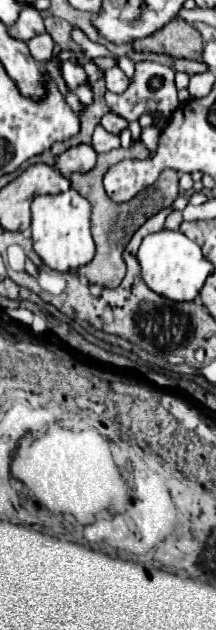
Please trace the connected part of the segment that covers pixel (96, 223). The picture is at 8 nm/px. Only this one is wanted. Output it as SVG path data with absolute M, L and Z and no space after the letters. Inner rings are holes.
M118 148L118 150L112 150L112 152L106 152L106 154L98 154L98 162L96 166L86 172L86 174L72 174L70 182L72 182L72 188L82 194L90 206L92 206L92 218L90 218L90 228L92 228L92 238L94 238L94 244L96 244L96 256L92 258L92 262L84 264L78 268L78 276L86 278L90 284L98 284L98 286L106 286L106 288L118 288L118 284L122 282L124 274L126 274L126 264L122 260L122 252L126 248L126 244L130 242L132 234L154 214L158 214L160 210L164 208L170 208L172 202L176 200L178 196L178 172L174 170L166 170L160 174L160 178L148 186L146 190L142 190L138 196L134 196L130 202L112 202L108 196L106 196L106 190L104 190L104 184L102 184L102 178L106 174L106 168L118 164L120 160L132 156L132 150L124 150L124 148Z

